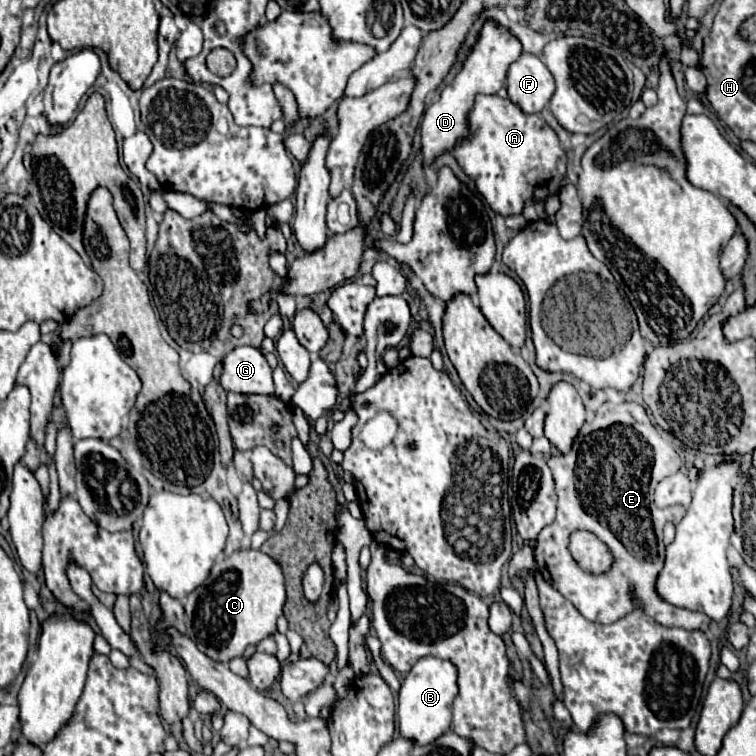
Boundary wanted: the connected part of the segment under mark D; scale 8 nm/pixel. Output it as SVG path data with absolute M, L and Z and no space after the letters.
M488 18L484 26L478 32L476 44L468 52L462 70L456 74L456 78L442 90L440 100L426 108L424 120L422 120L422 154L426 162L432 162L436 156L440 156L446 150L452 150L454 144L468 134L466 116L474 104L476 94L498 94L506 80L508 66L518 60L522 54L520 40L510 32L510 28L502 26L494 18Z

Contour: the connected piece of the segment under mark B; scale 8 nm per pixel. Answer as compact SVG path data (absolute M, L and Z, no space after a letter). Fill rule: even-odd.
M424 656L422 660L418 660L400 686L398 730L402 738L414 740L414 744L430 744L430 740L446 734L450 730L452 700L456 694L456 666L452 662L432 656Z

